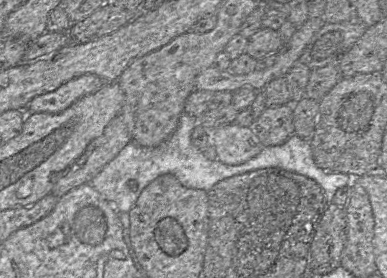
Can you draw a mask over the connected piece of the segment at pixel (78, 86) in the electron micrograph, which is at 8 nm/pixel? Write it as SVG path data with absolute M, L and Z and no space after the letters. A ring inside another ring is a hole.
M84 74L61 85L53 92L33 98L26 106L25 113L57 114L84 96L100 90L105 82L92 74Z

